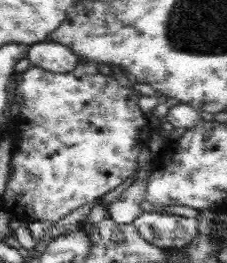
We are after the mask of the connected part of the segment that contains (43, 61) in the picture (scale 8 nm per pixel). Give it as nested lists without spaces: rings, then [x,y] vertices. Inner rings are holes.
[[[53,41],[30,46],[28,58],[31,64],[53,73],[71,73],[82,61],[71,48]]]

